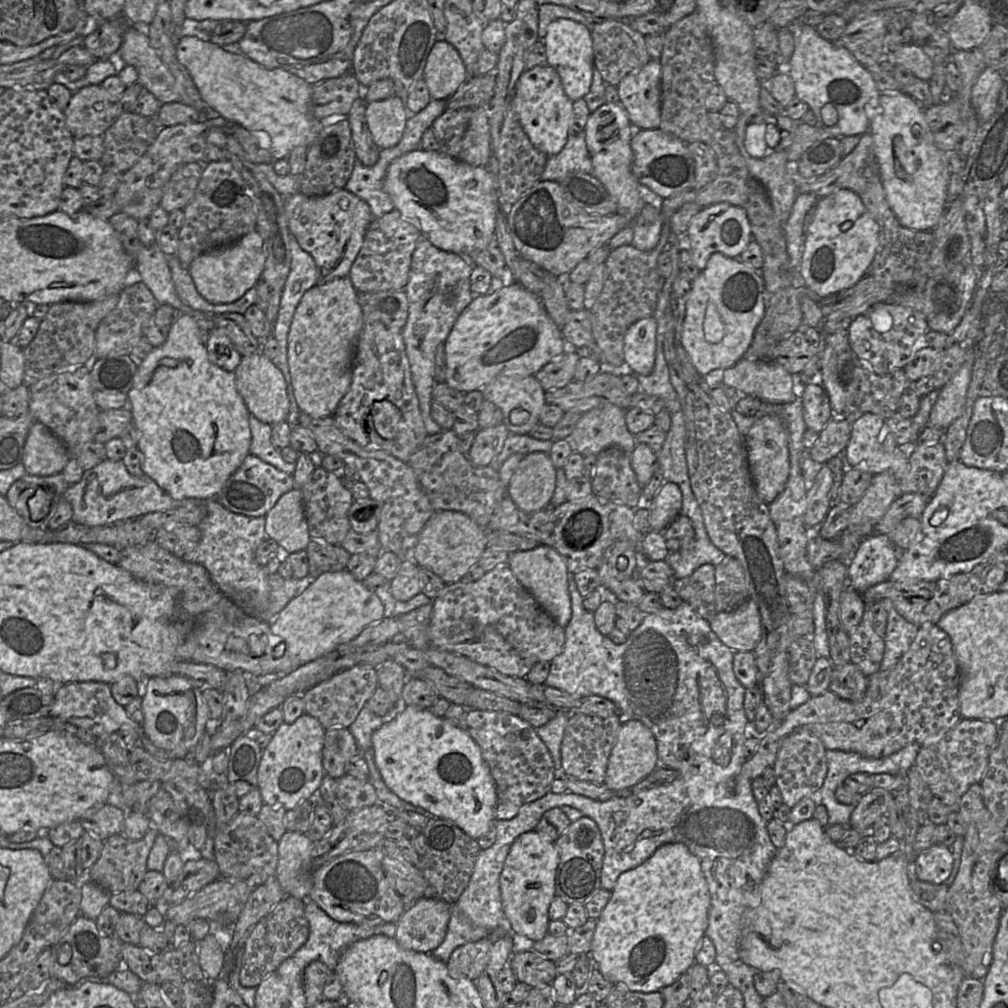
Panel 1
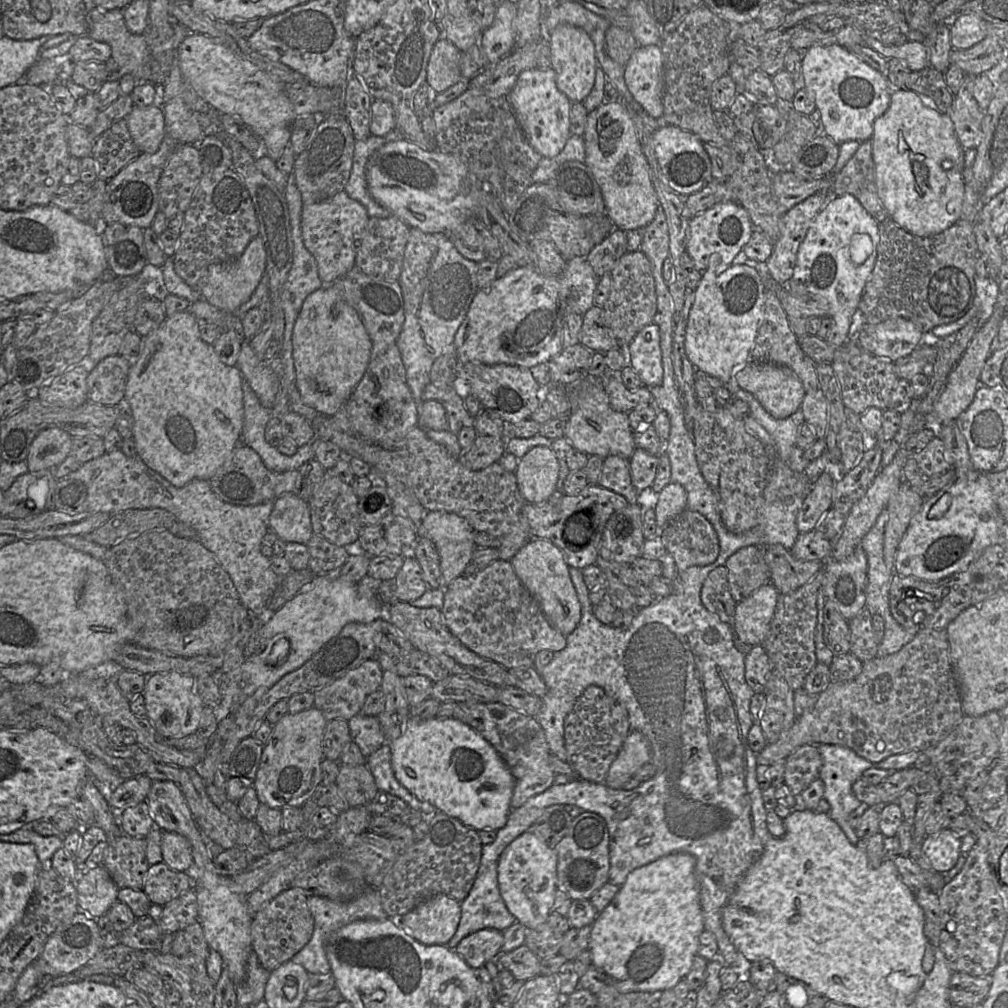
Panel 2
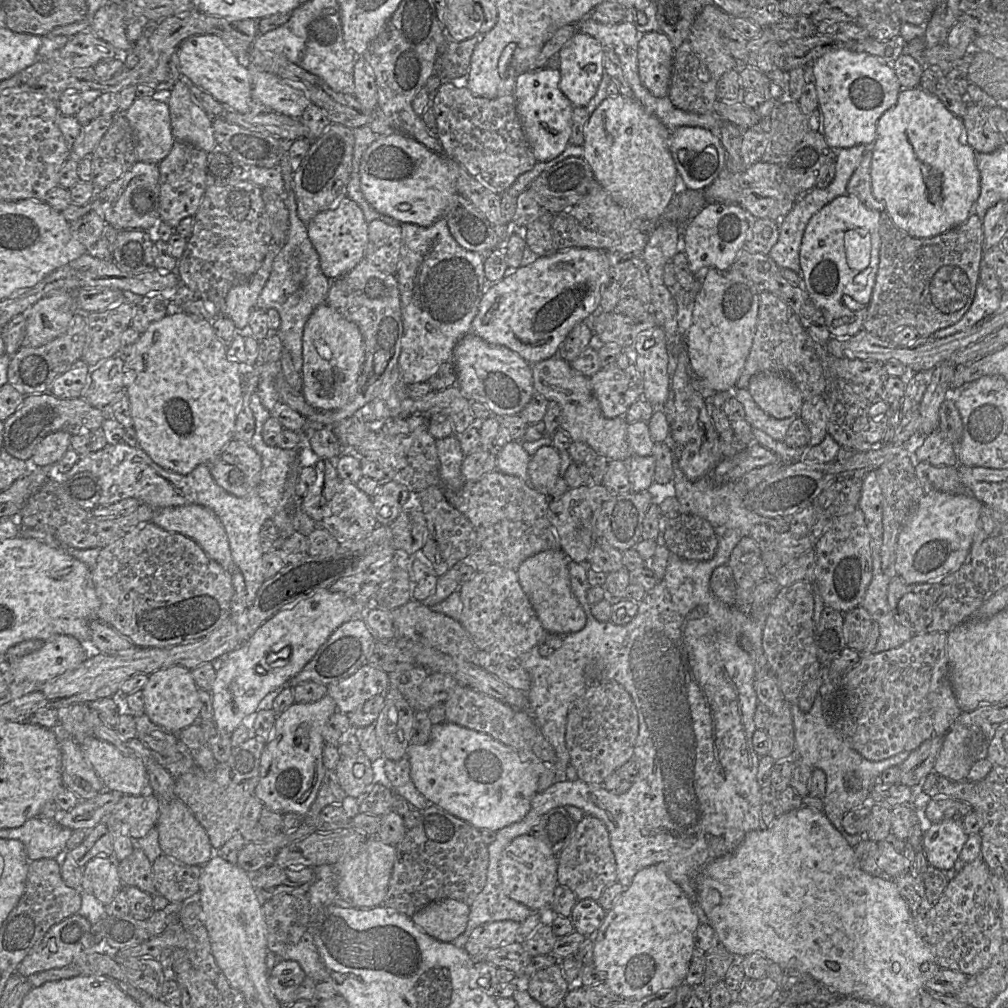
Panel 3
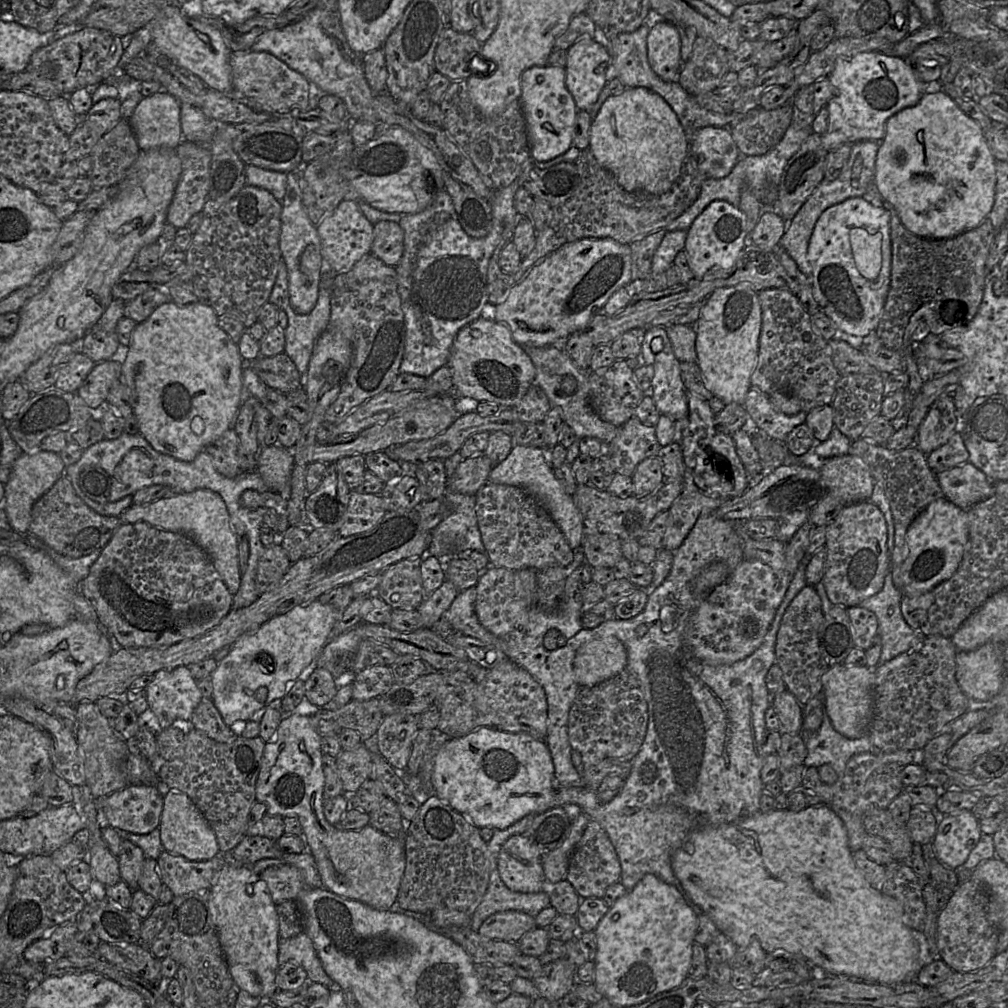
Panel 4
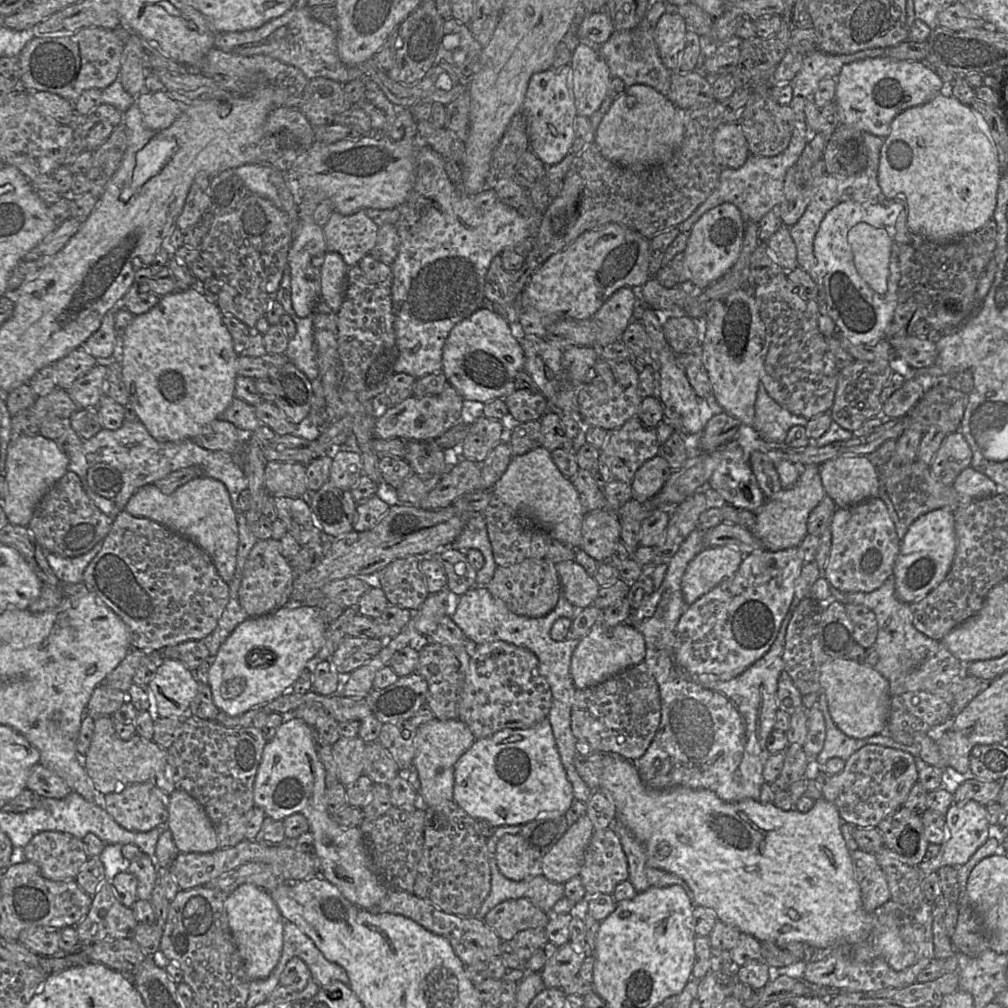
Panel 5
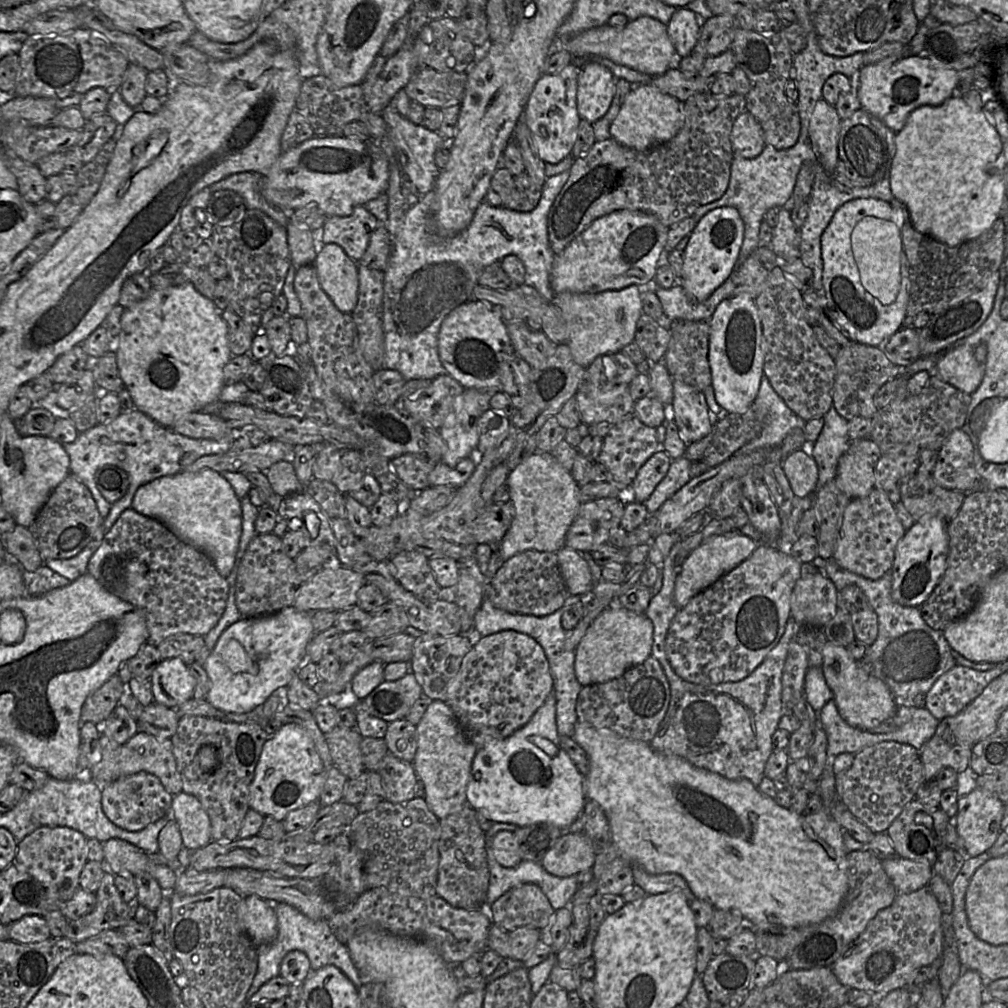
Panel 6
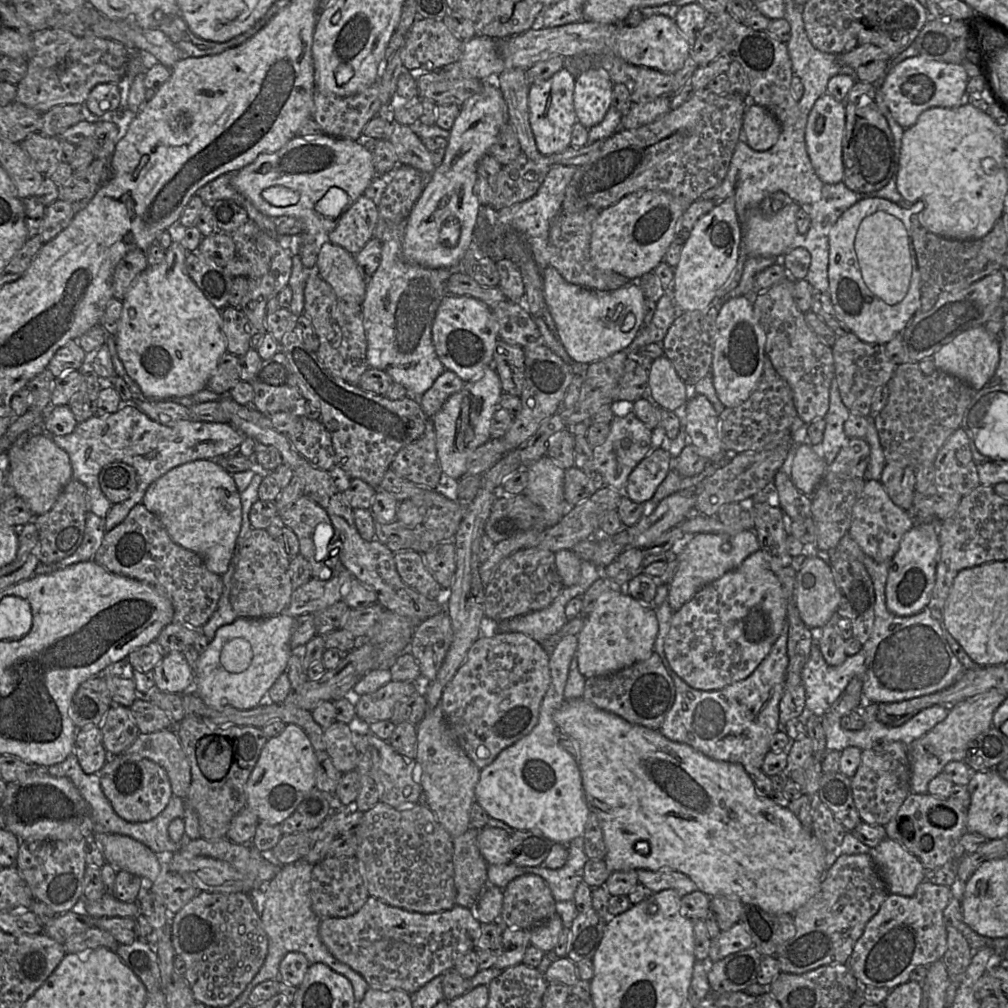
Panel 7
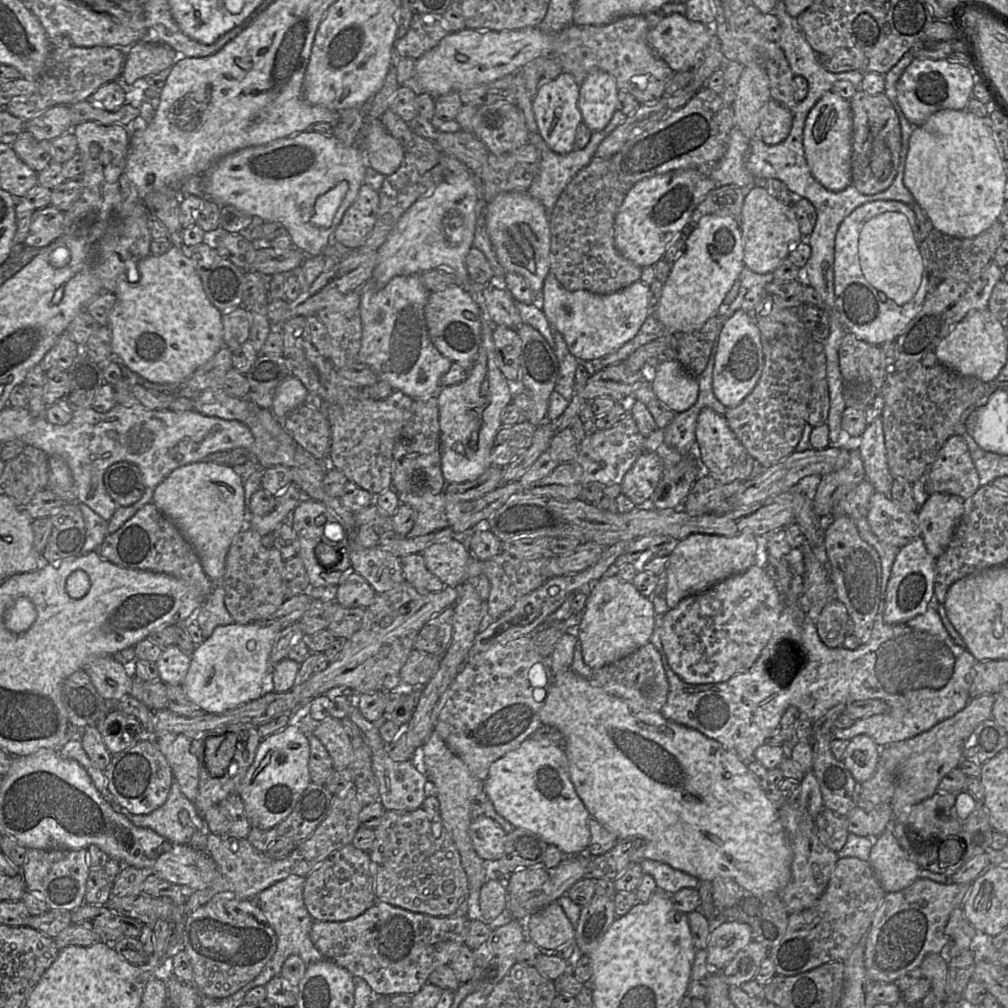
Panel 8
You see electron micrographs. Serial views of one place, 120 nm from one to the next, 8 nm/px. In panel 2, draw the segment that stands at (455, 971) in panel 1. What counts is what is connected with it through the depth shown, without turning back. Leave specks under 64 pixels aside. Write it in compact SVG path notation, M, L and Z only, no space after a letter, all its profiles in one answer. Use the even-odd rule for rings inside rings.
M482 929L463 938L455 951L474 970L489 961L496 961L502 952L503 932L496 929Z

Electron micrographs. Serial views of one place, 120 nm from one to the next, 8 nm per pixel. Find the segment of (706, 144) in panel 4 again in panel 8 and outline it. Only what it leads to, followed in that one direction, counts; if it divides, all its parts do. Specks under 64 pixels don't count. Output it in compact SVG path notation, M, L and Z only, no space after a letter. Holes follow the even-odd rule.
M770 99L760 109L758 133L767 145L782 142L789 134L793 113L781 103Z

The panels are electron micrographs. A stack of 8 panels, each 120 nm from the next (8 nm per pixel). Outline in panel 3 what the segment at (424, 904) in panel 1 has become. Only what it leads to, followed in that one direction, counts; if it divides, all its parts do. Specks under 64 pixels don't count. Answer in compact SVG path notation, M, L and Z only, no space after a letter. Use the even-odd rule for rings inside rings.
M446 898L429 903L411 919L429 936L442 942L453 942L465 931L469 913L467 904Z

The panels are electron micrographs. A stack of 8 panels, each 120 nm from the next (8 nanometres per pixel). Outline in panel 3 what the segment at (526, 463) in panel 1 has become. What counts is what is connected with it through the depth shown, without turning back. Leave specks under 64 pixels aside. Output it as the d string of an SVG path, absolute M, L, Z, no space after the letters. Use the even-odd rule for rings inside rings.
M550 446L540 447L528 464L529 484L538 491L549 492L555 485L560 471L559 451Z

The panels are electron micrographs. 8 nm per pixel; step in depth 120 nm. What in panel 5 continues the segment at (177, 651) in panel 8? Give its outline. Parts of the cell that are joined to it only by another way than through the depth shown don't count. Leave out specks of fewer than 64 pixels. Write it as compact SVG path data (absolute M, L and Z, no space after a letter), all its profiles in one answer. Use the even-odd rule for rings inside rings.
M164 659L149 682L159 717L181 717L198 692L198 683L180 661Z

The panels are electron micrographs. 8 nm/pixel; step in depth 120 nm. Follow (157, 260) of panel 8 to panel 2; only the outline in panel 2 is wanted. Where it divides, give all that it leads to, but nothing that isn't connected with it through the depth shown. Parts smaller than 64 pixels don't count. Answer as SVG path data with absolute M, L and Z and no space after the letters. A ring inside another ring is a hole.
M190 311L166 317L157 329L144 337L141 352L132 361L128 374L125 401L134 420L133 439L137 455L175 487L183 487L193 479L209 481L235 447L242 443L242 374L237 366L224 364L213 345L201 338L200 326Z

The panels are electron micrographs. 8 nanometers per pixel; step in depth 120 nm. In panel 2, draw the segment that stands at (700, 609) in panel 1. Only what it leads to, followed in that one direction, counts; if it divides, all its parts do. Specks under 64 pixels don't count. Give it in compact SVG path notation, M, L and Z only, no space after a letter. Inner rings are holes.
M724 565L716 567L708 574L701 588L700 598L710 613L733 628L737 603L730 593L727 568Z

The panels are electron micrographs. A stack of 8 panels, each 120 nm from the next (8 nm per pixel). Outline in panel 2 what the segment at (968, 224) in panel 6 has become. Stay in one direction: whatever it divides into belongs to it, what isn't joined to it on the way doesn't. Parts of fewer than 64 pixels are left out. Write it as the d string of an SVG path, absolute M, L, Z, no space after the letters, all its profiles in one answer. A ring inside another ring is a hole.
M910 89L892 91L887 110L873 123L871 136L878 196L896 224L920 237L941 233L961 219L965 191L962 175L964 148L957 139L949 115L930 107L932 103L929 98Z

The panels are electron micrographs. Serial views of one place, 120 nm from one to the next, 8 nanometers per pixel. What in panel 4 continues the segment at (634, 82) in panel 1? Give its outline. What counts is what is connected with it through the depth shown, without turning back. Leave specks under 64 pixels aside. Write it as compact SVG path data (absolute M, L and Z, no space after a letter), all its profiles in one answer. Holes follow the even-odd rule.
M661 20L647 36L647 57L652 70L664 81L678 81L683 65L680 34L675 24Z

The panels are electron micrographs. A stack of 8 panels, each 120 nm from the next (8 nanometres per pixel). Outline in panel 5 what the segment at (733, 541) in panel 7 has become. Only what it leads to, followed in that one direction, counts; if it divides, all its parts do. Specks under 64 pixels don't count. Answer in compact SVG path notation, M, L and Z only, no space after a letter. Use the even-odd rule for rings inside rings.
M707 547L688 564L681 588L687 605L693 604L722 581L730 578L740 566L744 555L736 548Z

